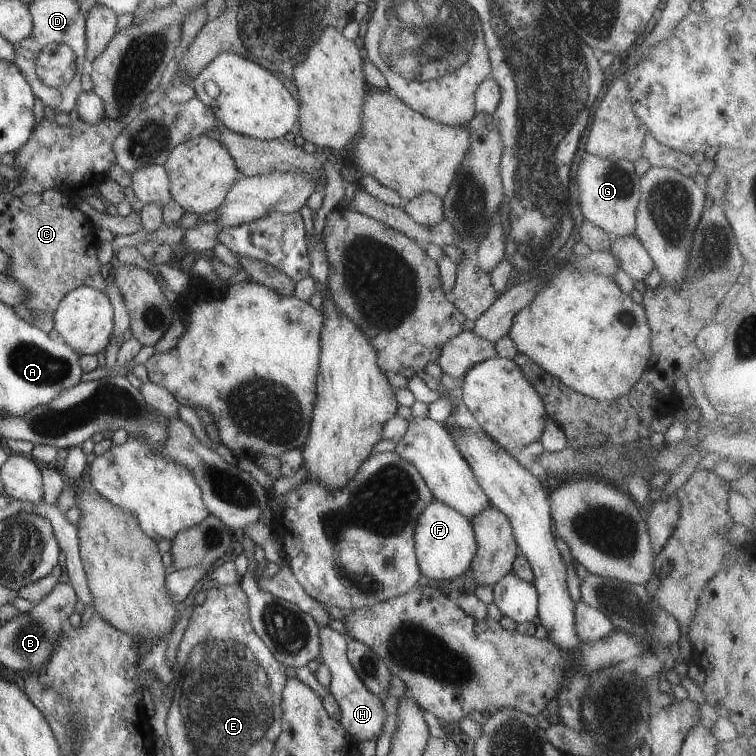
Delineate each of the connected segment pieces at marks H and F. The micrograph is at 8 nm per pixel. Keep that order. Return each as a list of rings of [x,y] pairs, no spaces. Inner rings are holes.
[[[329,626],[319,628],[318,636],[320,636],[319,659],[326,664],[330,674],[332,674],[330,692],[342,711],[340,722],[344,726],[344,730],[348,732],[350,738],[354,738],[356,744],[366,740],[377,742],[383,732],[384,723],[388,716],[383,708],[383,700],[366,688],[364,682],[360,680],[360,677],[352,668],[347,655],[348,638],[344,638],[340,632],[334,631]]]
[[[433,499],[428,502],[420,514],[414,533],[415,554],[420,566],[422,576],[432,580],[454,580],[464,574],[477,551],[477,540],[475,538],[472,522],[456,512],[456,508],[450,508],[448,504]]]

